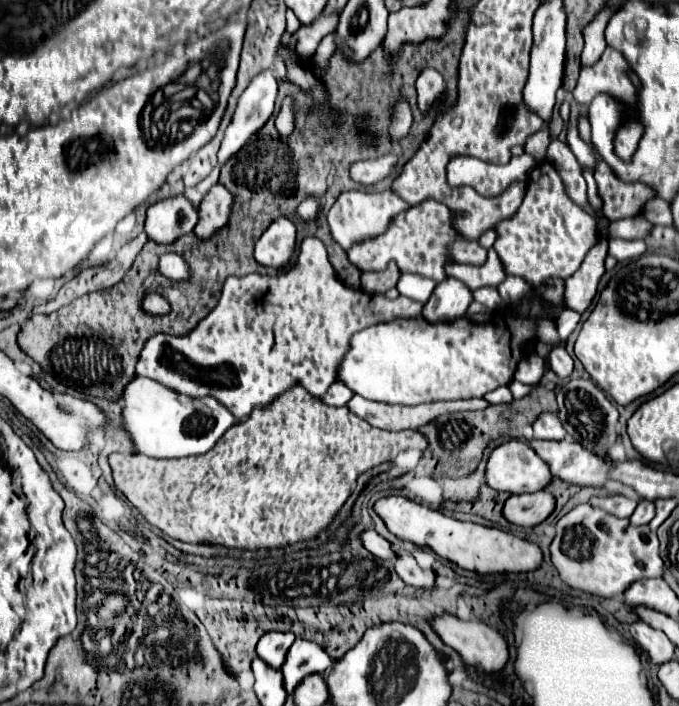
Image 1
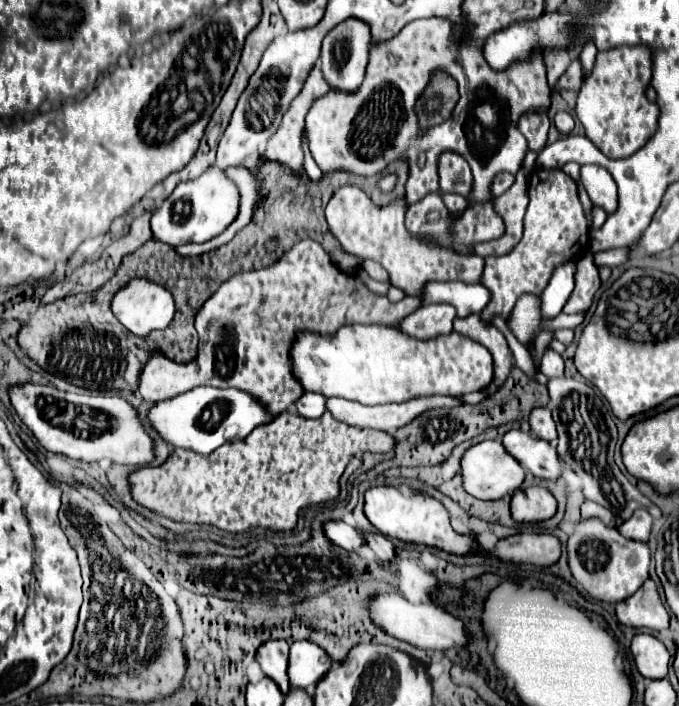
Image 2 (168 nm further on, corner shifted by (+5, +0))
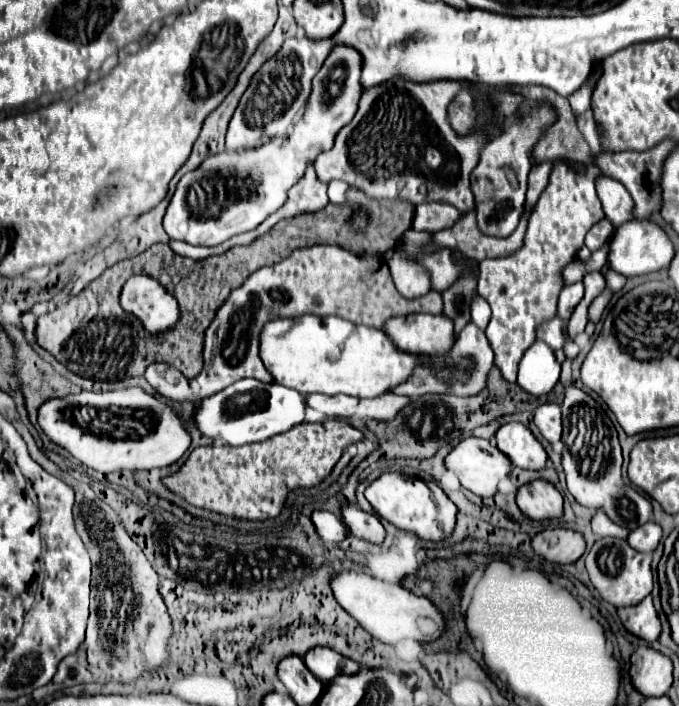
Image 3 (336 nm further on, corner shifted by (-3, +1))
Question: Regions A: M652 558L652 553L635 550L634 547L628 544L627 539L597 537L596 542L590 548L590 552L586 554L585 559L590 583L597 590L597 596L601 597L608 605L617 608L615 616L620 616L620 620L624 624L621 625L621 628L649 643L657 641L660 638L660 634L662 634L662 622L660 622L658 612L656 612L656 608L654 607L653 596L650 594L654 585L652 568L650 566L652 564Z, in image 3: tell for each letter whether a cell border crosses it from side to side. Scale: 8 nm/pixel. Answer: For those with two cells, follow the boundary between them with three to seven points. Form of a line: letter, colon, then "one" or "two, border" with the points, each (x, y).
A: two, border (650, 595), (646, 595), (639, 602), (620, 606), (617, 609)

